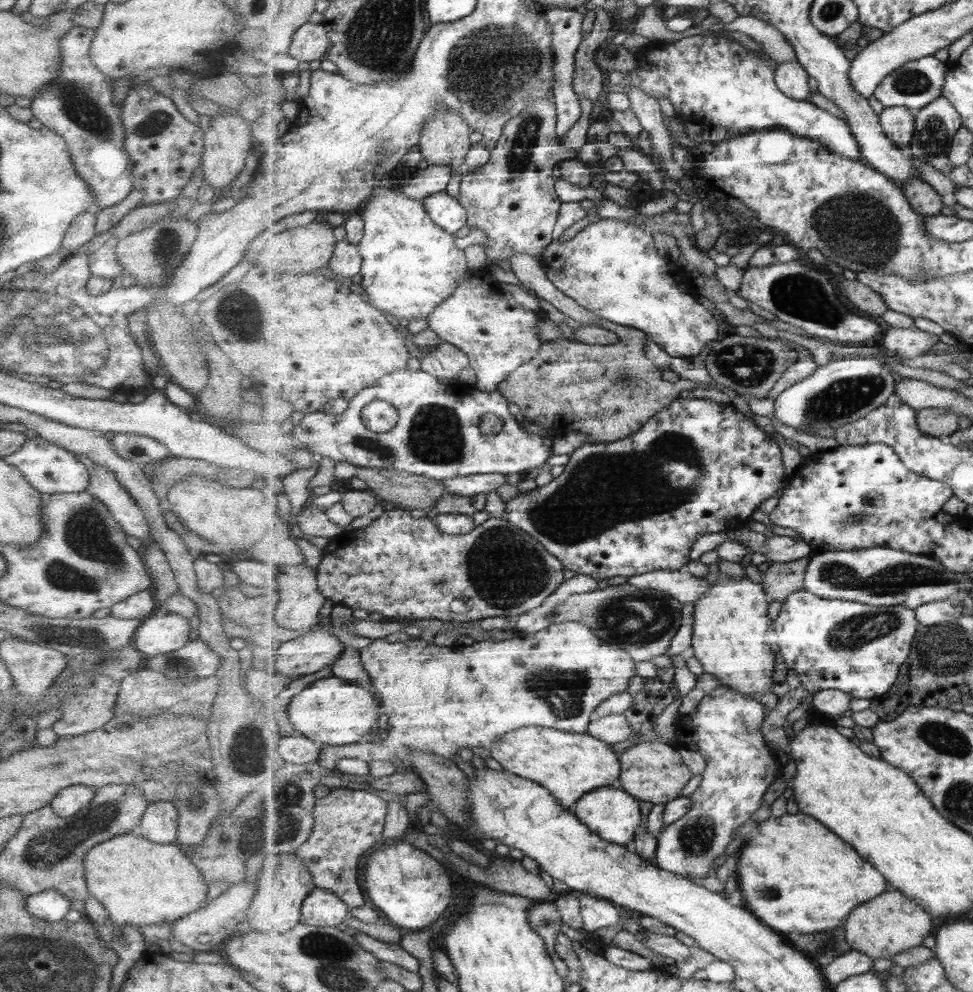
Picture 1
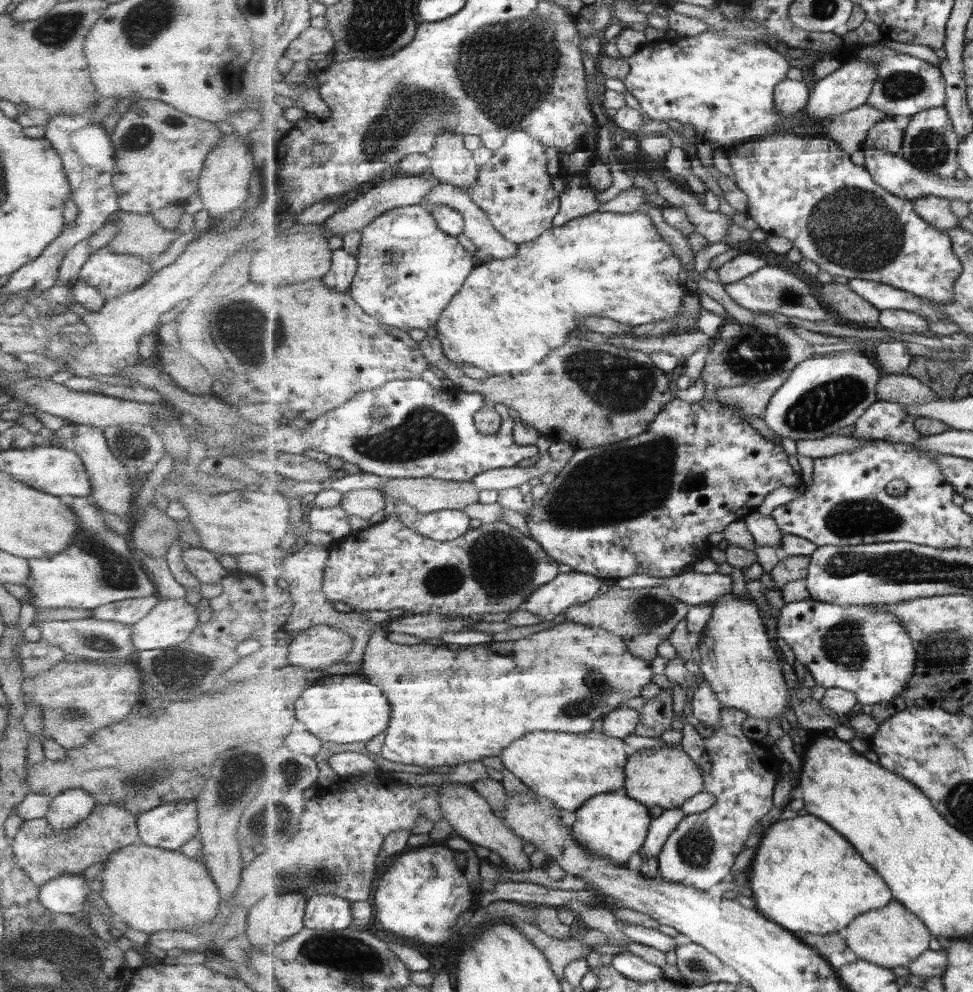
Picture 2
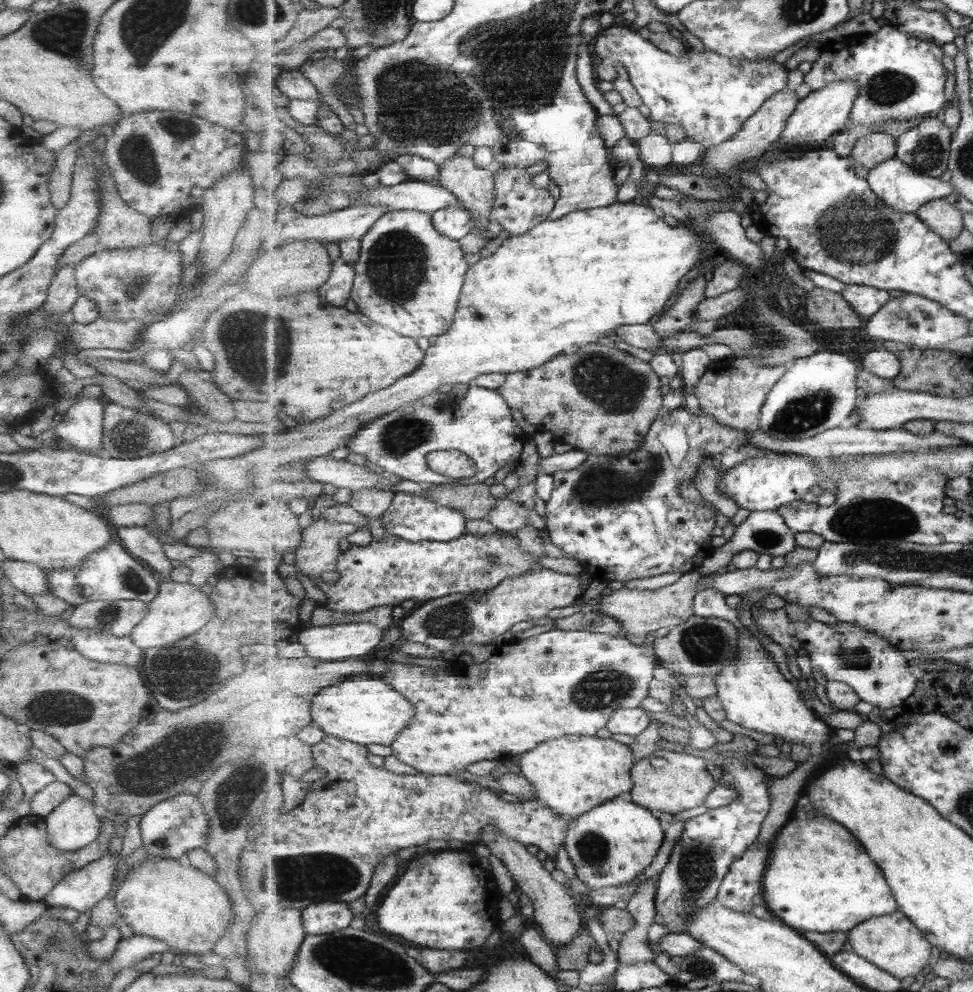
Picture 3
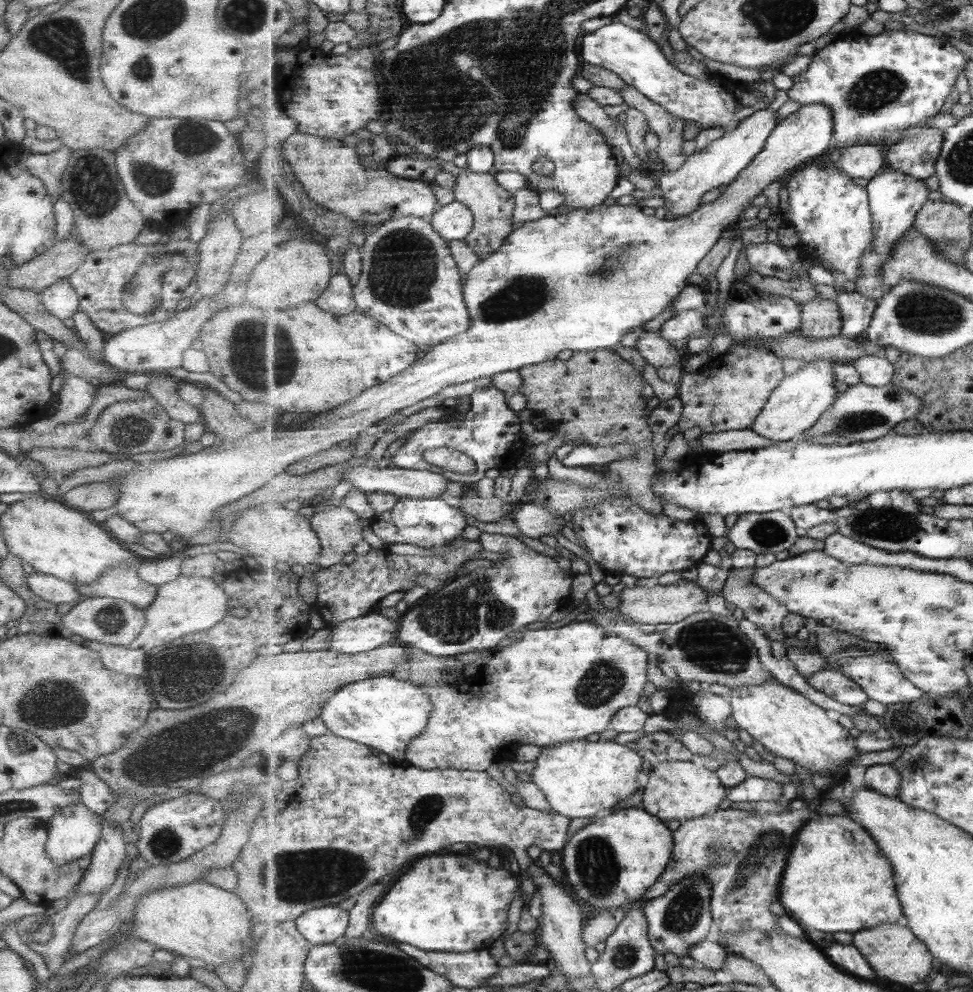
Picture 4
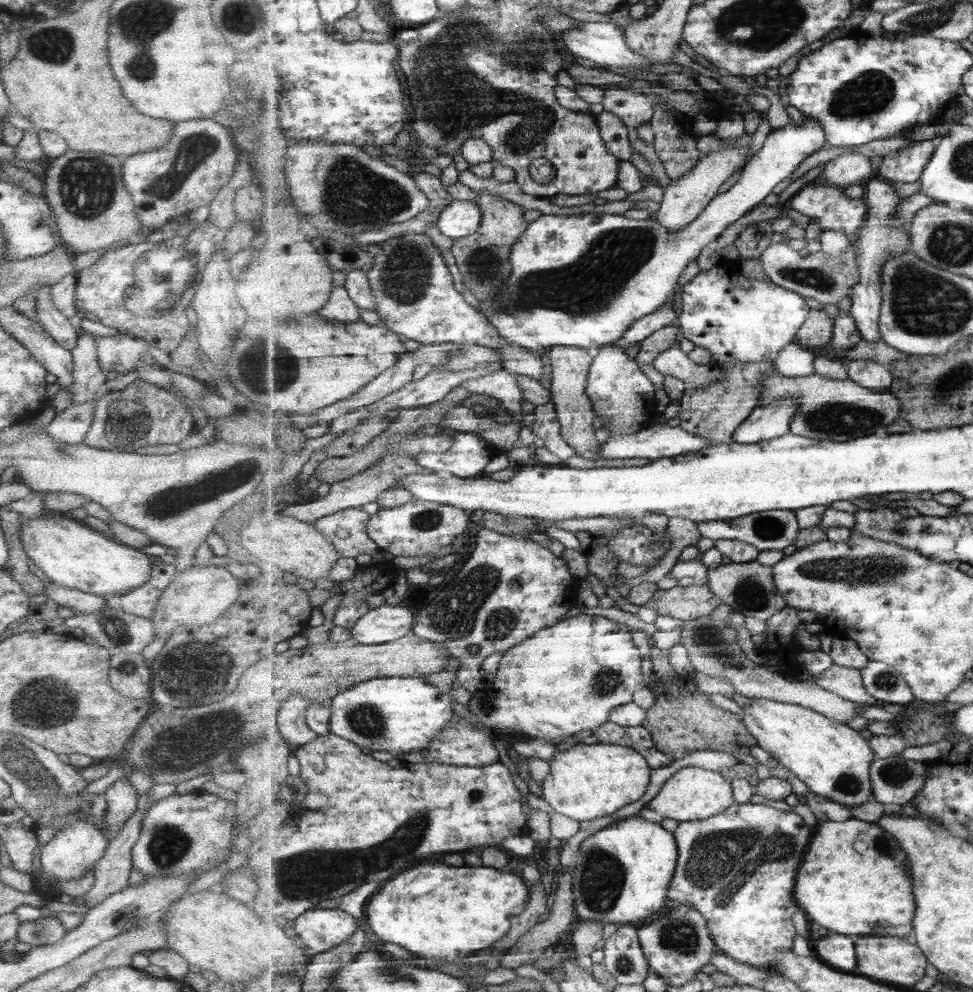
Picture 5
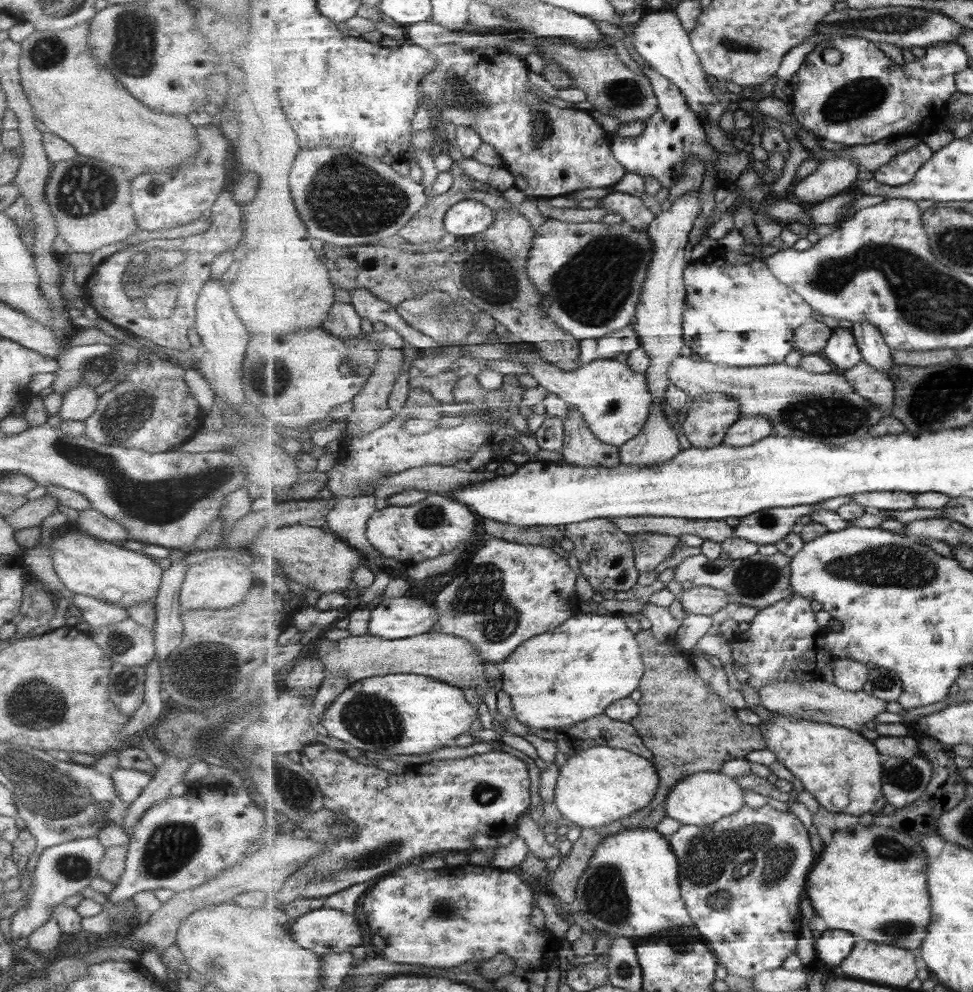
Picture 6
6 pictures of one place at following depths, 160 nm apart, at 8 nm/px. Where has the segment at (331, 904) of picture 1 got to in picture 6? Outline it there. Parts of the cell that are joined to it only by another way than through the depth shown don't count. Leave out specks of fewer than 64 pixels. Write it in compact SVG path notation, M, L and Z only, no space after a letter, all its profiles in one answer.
M323 906L304 914L296 920L287 920L287 923L292 936L303 948L316 952L322 957L334 952L349 952L363 944L361 924L357 922L355 916L341 912L341 910Z

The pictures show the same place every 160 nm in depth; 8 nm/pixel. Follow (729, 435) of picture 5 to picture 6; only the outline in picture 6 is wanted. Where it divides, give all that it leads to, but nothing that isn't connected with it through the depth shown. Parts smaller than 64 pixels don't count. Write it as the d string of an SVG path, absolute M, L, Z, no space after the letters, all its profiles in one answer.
M721 392L695 398L688 408L682 424L684 441L697 448L723 445L731 426L742 417L739 402Z

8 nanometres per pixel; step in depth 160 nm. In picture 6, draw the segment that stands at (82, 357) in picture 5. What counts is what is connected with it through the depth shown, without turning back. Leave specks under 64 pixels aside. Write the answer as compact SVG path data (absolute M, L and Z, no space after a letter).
M79 383L68 388L61 397L58 415L61 420L84 421L95 409L97 394L93 386Z

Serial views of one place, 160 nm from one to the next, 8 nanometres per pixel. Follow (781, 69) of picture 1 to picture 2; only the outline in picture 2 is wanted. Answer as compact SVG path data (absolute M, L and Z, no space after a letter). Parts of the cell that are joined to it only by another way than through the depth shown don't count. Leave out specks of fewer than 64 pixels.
M807 79L783 80L775 90L775 104L778 111L786 116L804 111L811 98L812 86Z

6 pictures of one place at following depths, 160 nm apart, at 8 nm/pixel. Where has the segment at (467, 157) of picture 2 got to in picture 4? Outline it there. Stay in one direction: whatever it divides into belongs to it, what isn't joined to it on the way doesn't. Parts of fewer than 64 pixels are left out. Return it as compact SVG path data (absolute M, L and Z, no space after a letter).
M465 168L465 171L457 175L457 188L453 193L455 200L466 204L474 212L474 230L466 236L464 242L476 253L477 262L495 254L514 231L515 198L513 198L513 192L503 188L498 183L495 174L473 172Z

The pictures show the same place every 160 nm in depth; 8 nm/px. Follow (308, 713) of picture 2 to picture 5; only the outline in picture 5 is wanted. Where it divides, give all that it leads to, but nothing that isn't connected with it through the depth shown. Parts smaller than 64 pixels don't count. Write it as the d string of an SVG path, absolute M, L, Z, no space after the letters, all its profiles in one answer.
M375 677L332 698L330 732L368 752L384 750L399 756L427 748L453 719L453 696L422 678Z

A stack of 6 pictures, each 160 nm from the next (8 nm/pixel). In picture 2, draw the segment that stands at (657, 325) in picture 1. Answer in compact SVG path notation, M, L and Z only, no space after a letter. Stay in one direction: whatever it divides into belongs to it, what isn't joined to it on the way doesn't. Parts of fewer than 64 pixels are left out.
M597 211L593 214L570 220L569 223L563 226L554 226L530 243L518 245L519 250L515 256L506 259L492 259L491 261L483 262L476 266L474 271L467 277L461 291L455 296L454 300L451 301L449 307L443 312L443 315L441 315L441 319L439 319L439 323L434 329L437 332L436 337L443 344L445 355L447 355L449 361L451 361L451 366L459 367L459 365L463 365L463 363L478 366L478 368L487 372L490 377L510 375L513 373L528 373L543 360L546 360L550 352L553 352L557 347L573 342L573 332L583 329L581 320L579 320L581 316L602 316L615 320L620 324L625 324L631 328L662 322L675 324L677 329L673 329L667 336L679 336L679 334L685 334L685 332L697 332L697 330L699 330L699 326L688 325L688 320L684 320L683 317L683 310L685 310L683 300L686 299L686 285L679 282L679 272L681 272L681 268L684 268L684 264L679 256L675 254L671 244L663 238L654 220L643 211L629 214Z

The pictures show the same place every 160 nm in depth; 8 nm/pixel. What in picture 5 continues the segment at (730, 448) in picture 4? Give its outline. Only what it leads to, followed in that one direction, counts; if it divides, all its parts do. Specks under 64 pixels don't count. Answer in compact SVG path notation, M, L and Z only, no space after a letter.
M653 426L625 437L613 437L602 444L600 458L673 458L697 452L713 445L713 441L691 434L680 426Z

